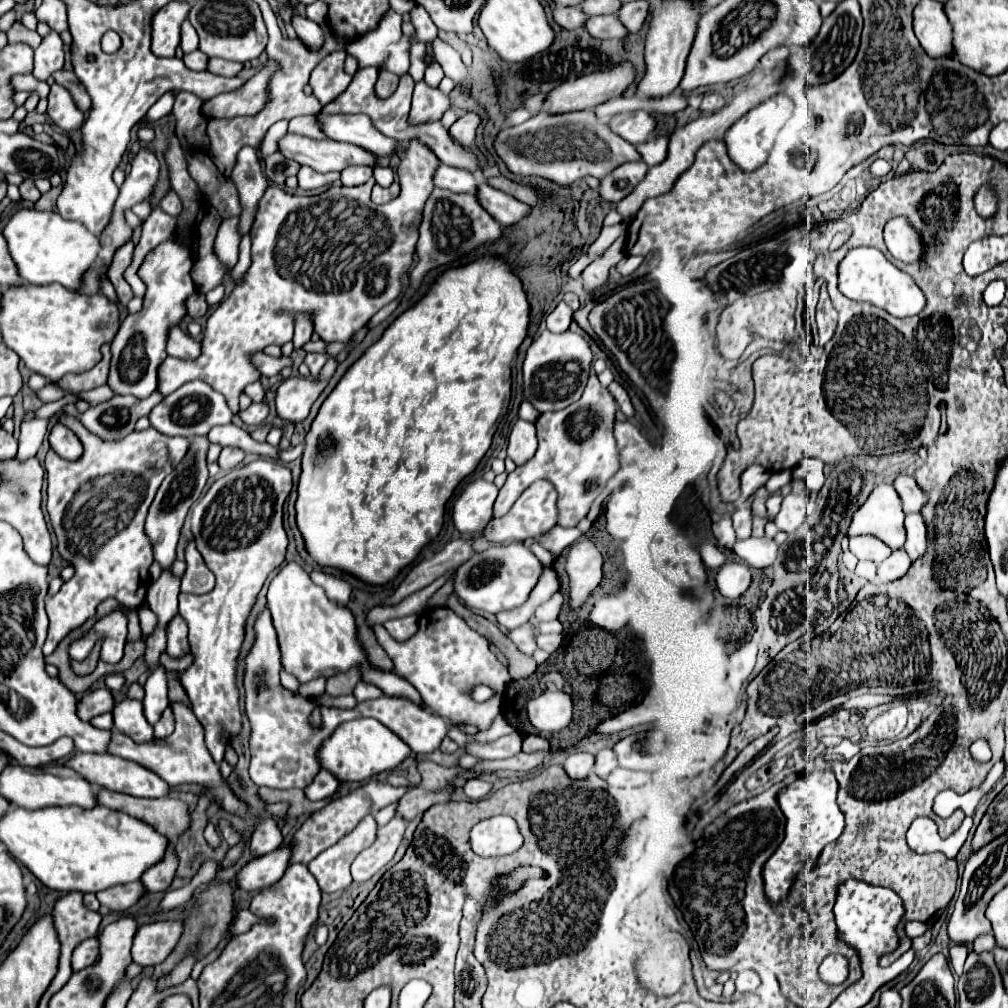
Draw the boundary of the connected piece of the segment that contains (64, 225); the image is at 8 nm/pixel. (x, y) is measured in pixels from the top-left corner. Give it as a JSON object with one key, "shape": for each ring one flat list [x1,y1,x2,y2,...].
{"shape":[[19,208,3,228,9,254,17,266,19,278,27,284,63,284,77,290,83,274,97,262,99,240,83,224,63,220,57,212]]}

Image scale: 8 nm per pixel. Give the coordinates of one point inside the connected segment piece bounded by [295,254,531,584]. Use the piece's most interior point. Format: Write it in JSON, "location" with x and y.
{"location":[413,416]}

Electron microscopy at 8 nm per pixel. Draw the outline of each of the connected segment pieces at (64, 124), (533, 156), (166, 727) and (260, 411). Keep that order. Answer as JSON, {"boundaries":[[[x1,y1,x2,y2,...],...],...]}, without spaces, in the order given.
{"boundaries":[[[59,84,51,86,47,114,63,132,71,132,71,130,81,128,81,124,85,120,85,114,75,106,71,94]],[[595,110,549,114,539,112,523,124,503,128,493,140,495,154,505,162,507,170,519,176,539,176,561,186,569,186,585,176,603,178,625,162,641,160,635,146,601,124]],[[167,708,163,712,159,722,153,726,153,730,155,730,155,738,167,738,173,732,173,714,171,714,171,708]],[[251,404,247,410,241,410,239,412,241,420,247,426,259,426,259,424,263,424,265,418,267,418,267,414,269,414,269,410,267,410,265,404]]]}

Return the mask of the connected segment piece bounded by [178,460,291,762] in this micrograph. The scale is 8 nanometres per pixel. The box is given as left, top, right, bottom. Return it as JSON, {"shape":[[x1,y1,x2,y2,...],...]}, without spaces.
{"shape":[[255,460,241,468,233,468,229,474,213,482,213,486,201,496,189,512,191,532,197,542,197,550,205,560,205,566,215,574,217,584,209,594,180,593,178,614,189,626,189,644,195,656,193,666,181,675,181,684,189,696,191,710,205,728,205,746,215,762,223,760,227,742,241,732,241,710,237,690,237,658,245,640,245,622,257,600,261,586,271,570,285,562,287,534,283,530,283,502,291,492,291,470,275,460]]}

